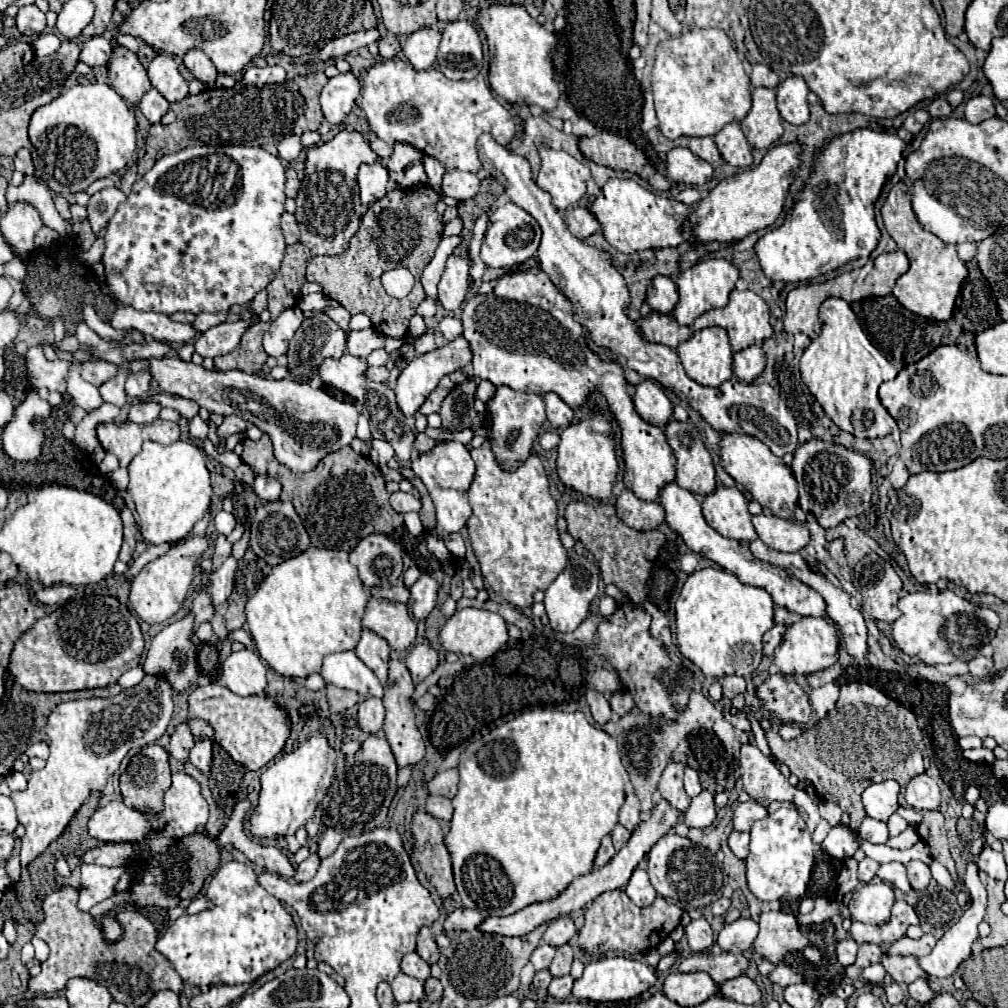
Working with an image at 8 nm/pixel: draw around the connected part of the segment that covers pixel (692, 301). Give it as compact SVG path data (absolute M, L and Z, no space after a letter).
M702 260L698 264L694 264L692 268L684 270L678 278L676 278L676 286L678 286L678 294L680 300L672 312L672 316L676 318L678 324L690 326L700 314L712 310L712 308L722 308L728 304L728 294L734 290L734 284L738 282L740 272L734 264L726 262L726 260Z

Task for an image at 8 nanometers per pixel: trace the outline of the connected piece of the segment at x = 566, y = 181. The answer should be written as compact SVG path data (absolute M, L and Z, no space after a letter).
M546 144L538 146L538 154L540 172L536 184L552 196L552 204L558 210L566 210L584 198L586 180L590 178L588 166L562 150L552 150Z

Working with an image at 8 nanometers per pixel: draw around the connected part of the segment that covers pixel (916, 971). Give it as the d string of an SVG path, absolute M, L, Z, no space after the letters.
M882 954L882 966L886 968L886 972L898 982L898 984L910 984L920 976L928 974L918 966L918 958L916 956L892 956L892 954Z

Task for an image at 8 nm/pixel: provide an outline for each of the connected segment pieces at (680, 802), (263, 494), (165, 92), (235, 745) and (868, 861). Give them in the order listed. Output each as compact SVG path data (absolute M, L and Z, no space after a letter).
M668 764L666 770L662 772L660 780L660 794L664 800L668 800L670 806L674 806L680 814L684 814L690 806L690 798L684 792L682 786L682 774L684 774L684 764Z
M256 476L256 480L254 480L254 492L262 500L278 500L280 488L282 488L280 482L276 478L270 478L270 476Z
M158 54L148 66L148 78L168 102L182 100L188 94L188 82L178 72L178 64L172 60L172 56Z
M216 682L196 686L188 694L188 712L192 718L208 722L214 728L214 740L248 770L260 770L274 760L290 736L290 716L274 698L266 694L242 698Z
M864 858L864 860L860 862L860 866L858 866L858 880L860 880L860 882L870 882L872 876L876 874L878 866L880 866L880 864L874 862L872 858Z

